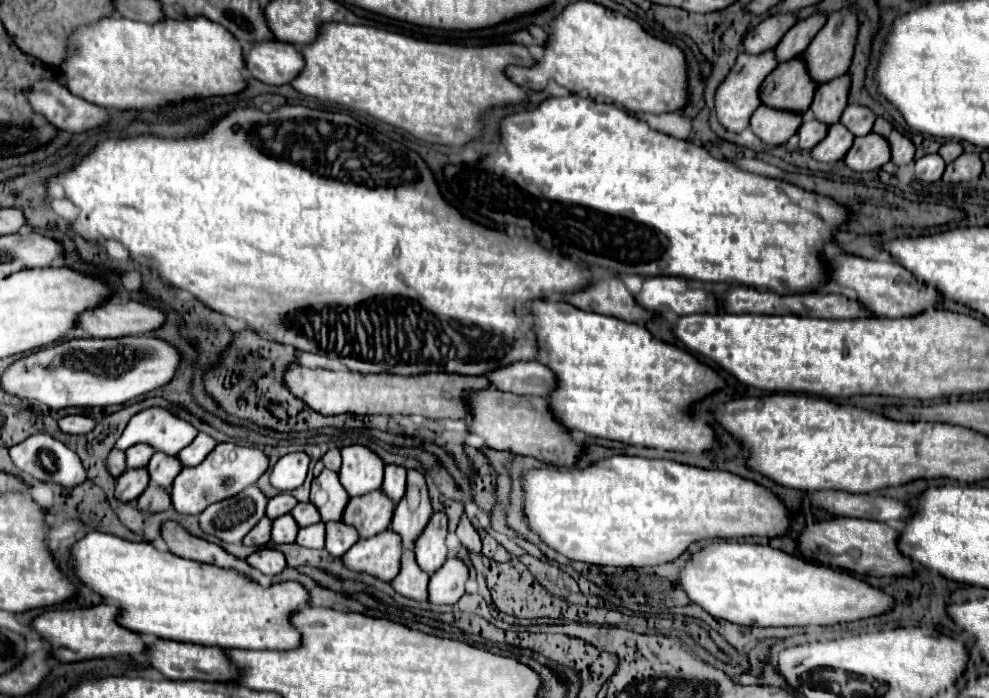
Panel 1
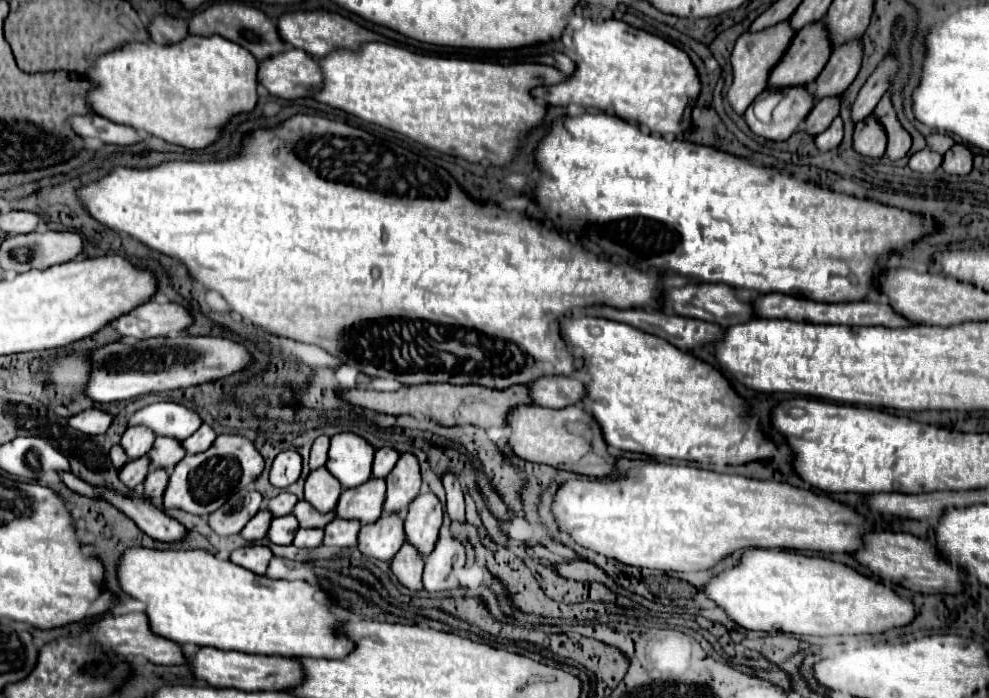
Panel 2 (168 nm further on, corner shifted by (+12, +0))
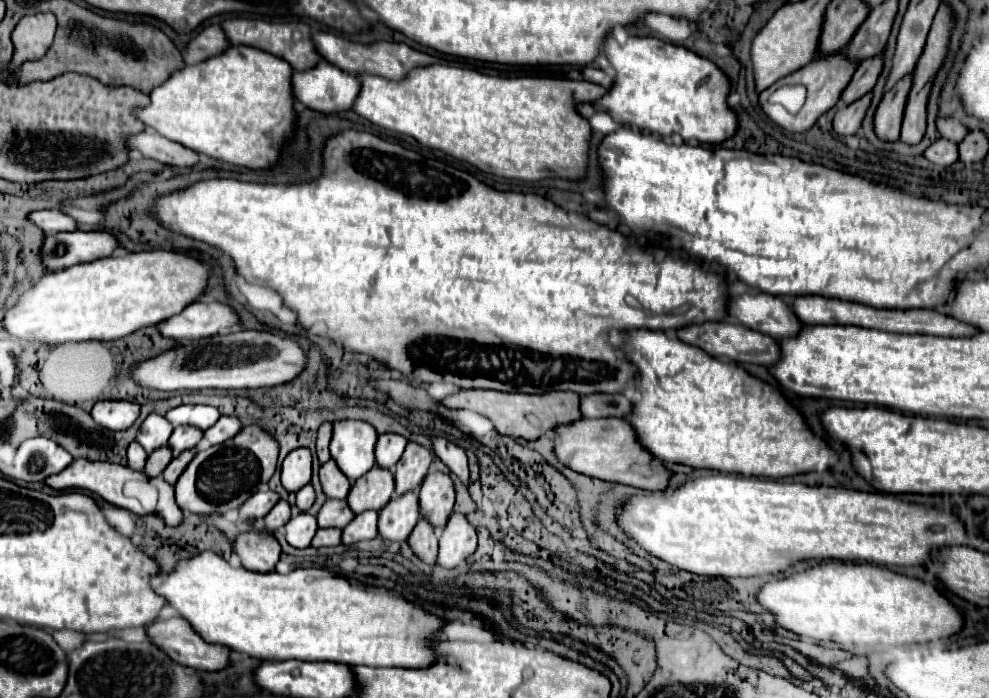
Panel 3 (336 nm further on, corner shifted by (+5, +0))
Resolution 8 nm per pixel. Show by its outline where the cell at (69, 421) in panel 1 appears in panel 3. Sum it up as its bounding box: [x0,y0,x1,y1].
[91,400,141,430]

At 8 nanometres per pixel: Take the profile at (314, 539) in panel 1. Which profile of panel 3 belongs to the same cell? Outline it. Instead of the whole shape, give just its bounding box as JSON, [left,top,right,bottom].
[311,528,341,548]

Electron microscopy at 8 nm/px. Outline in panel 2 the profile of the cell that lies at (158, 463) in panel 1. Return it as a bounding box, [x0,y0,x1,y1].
[146,438,186,472]

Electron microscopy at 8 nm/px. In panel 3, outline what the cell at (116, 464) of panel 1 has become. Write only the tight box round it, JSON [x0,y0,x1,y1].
[127,442,147,470]

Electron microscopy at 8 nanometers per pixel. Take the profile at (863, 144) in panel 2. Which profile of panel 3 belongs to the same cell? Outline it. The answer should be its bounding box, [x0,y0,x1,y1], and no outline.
[875,72,913,140]

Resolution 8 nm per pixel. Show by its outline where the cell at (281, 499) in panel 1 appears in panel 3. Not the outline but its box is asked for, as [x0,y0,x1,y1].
[297,484,315,512]

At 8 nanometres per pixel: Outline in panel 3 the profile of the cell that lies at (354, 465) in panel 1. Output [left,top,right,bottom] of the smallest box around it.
[329,420,375,482]

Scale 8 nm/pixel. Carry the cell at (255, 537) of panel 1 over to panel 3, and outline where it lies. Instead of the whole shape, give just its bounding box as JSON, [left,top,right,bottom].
[263,500,293,532]

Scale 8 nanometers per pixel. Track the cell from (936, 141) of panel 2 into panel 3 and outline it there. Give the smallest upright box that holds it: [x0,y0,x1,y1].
[937,118,969,144]

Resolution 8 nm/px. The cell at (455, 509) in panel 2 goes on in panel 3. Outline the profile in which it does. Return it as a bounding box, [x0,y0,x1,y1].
[431,436,469,484]

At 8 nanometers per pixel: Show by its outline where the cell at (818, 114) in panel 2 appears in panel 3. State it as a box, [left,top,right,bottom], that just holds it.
[841,52,883,104]

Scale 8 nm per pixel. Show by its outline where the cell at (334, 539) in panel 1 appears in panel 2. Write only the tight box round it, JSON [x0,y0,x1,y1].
[324,518,360,548]

